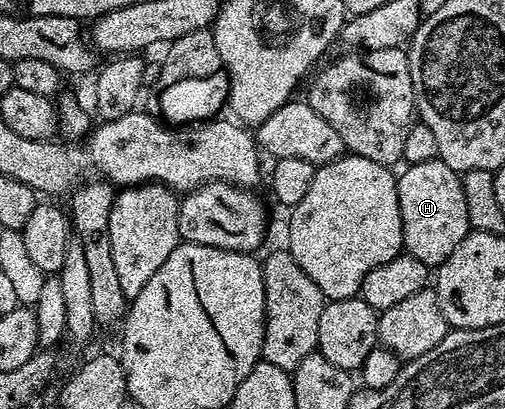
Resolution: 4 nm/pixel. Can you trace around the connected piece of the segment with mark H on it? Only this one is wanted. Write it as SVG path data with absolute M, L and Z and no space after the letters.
M426 160L422 164L405 165L396 179L398 188L398 208L402 216L404 250L410 256L422 260L430 268L435 268L462 244L470 232L466 216L466 196L462 196L461 175L441 160Z

